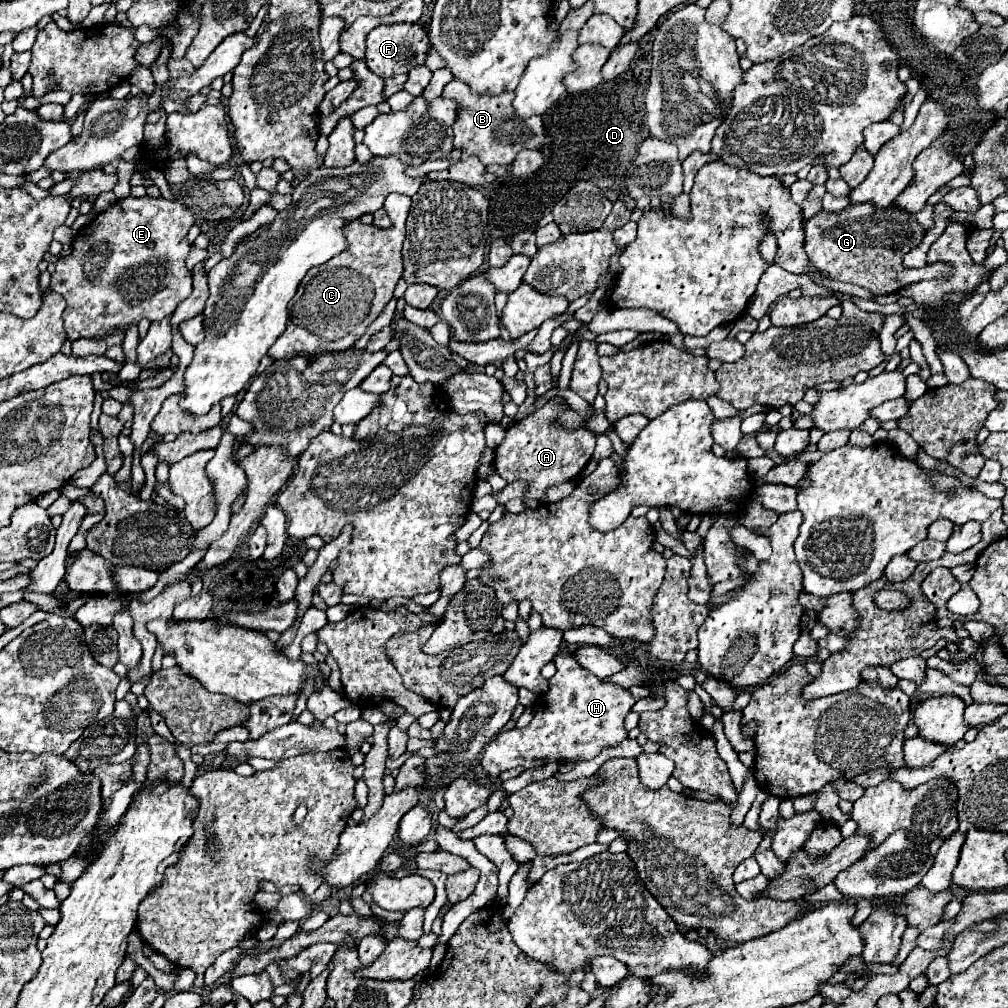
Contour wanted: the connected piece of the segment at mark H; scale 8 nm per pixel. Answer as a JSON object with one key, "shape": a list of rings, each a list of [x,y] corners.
{"shape":[[[571,650],[559,652],[555,656],[555,666],[557,672],[549,680],[549,690],[545,694],[549,702],[535,708],[529,726],[503,730],[487,744],[487,752],[481,756],[481,766],[491,778],[497,778],[501,772],[515,766],[539,768],[553,760],[591,760],[601,752],[601,748],[615,746],[627,738],[623,720],[635,704],[631,694],[625,688],[603,682],[589,670],[581,668]]]}

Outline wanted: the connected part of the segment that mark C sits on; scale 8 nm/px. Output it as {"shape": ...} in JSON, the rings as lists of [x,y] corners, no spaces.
{"shape":[[[391,193],[384,202],[392,226],[383,230],[353,220],[345,226],[349,248],[333,256],[323,266],[311,268],[297,288],[297,296],[289,302],[289,324],[277,342],[269,348],[273,360],[293,356],[319,356],[321,352],[343,352],[359,340],[369,324],[383,312],[401,278],[401,244],[405,240],[405,220],[411,198]]]}

